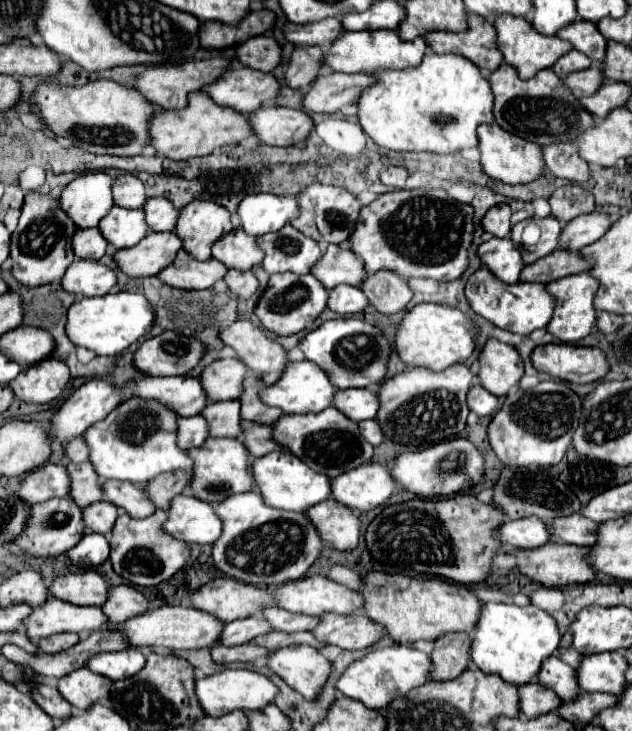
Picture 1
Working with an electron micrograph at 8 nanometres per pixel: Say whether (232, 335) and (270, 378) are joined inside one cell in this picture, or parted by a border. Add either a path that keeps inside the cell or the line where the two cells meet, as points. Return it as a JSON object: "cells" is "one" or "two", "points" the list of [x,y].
{"cells":"one","points":[[274,373]]}

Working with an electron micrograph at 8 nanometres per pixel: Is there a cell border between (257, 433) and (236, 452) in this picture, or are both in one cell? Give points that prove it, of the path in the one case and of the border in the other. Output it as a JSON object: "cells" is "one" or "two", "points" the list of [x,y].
{"cells":"two","points":[[241,438],[242,441],[245,443],[247,450],[249,450],[249,452],[251,453],[253,460]]}

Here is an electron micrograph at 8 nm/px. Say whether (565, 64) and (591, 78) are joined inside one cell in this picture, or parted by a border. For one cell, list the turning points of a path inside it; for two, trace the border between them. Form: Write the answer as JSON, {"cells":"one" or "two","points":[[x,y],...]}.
{"cells":"two","points":[[561,78],[567,76],[567,74],[570,74],[574,71],[586,70],[587,68],[594,66],[595,64]]}

